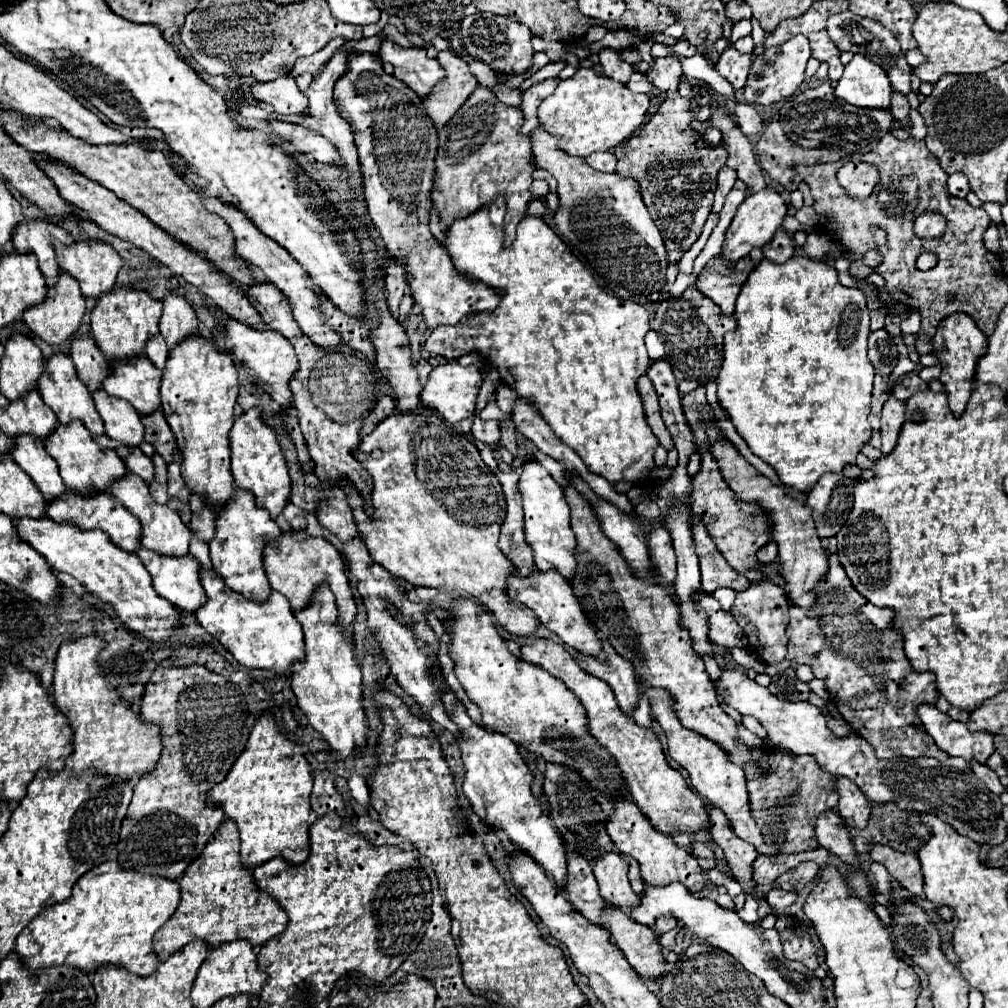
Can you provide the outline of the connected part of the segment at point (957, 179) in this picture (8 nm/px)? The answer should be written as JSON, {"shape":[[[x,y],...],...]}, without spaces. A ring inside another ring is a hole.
{"shape":[[[955,172],[949,176],[949,192],[953,196],[959,196],[959,198],[965,198],[969,194],[969,182],[967,182],[967,176],[963,176],[961,172]]]}

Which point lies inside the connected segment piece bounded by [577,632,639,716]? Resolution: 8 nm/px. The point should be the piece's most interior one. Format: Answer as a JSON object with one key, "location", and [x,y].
{"location":[618,673]}

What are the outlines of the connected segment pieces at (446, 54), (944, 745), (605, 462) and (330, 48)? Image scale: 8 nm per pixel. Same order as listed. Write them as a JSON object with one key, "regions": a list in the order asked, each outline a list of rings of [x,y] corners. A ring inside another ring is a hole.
{"regions":[[[[441,50],[437,60],[445,68],[447,76],[433,86],[431,94],[425,96],[421,104],[435,128],[441,130],[477,88],[477,78],[471,74],[469,66],[449,50]]],[[[921,704],[917,708],[917,716],[921,718],[927,734],[949,756],[961,756],[965,760],[975,758],[977,762],[985,762],[995,750],[993,736],[989,732],[969,732],[963,722],[949,718],[949,714],[943,714],[933,704]]],[[[497,196],[491,204],[477,212],[455,218],[445,230],[445,250],[455,268],[499,292],[499,304],[493,312],[475,312],[455,326],[437,326],[425,342],[431,356],[457,360],[465,354],[477,352],[493,364],[499,380],[511,386],[517,396],[535,406],[549,428],[573,448],[587,468],[611,484],[619,480],[639,482],[643,472],[653,468],[653,452],[659,440],[651,432],[643,416],[641,398],[635,388],[635,378],[647,372],[649,356],[645,348],[645,334],[649,326],[649,312],[631,300],[609,296],[597,286],[587,268],[569,252],[567,244],[537,216],[525,216],[517,226],[517,240],[505,246],[505,198]]],[[[331,40],[331,44],[327,44],[323,50],[319,50],[319,52],[315,52],[315,56],[309,56],[309,58],[299,58],[297,62],[295,62],[295,68],[291,70],[291,74],[293,76],[299,76],[299,74],[303,74],[303,72],[309,72],[309,74],[317,74],[325,64],[327,64],[327,60],[335,54],[335,50],[341,46],[341,44],[345,44],[347,40]]]]}

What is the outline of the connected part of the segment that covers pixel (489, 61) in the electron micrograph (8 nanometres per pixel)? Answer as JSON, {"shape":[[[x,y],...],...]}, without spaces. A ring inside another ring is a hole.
{"shape":[[[477,12],[473,16],[463,18],[461,34],[463,34],[463,46],[497,72],[503,72],[507,76],[523,74],[531,66],[531,58],[533,58],[531,30],[509,16]]]}

